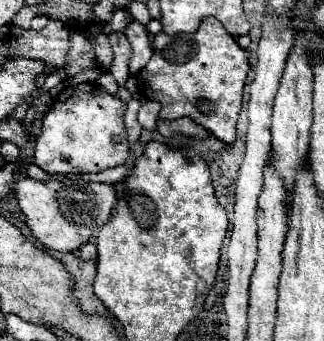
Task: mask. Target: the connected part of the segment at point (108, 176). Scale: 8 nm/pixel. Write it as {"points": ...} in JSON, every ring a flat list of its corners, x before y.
{"points":[[132,151,132,155,130,155,130,159,126,161,126,165,120,165,120,167,114,167,114,169,106,169,106,171,102,171,102,173,94,173,94,175,88,175,86,179,88,181,98,181,98,183,110,183,110,185,114,185,114,183,120,183,126,175,128,175,128,171,130,171,130,167,134,165,134,151]]}

